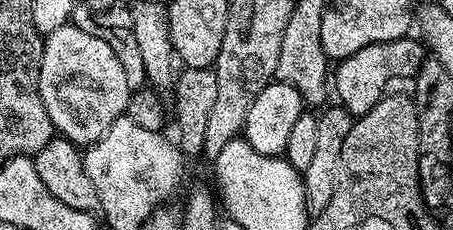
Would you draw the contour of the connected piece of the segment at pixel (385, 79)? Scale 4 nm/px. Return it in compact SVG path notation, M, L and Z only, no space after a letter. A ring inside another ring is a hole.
M418 40L387 41L383 44L373 44L349 58L338 62L339 70L333 73L333 93L337 96L338 104L348 109L352 115L362 115L371 110L388 92L387 84L394 77L414 78L419 66L425 60L425 49Z

